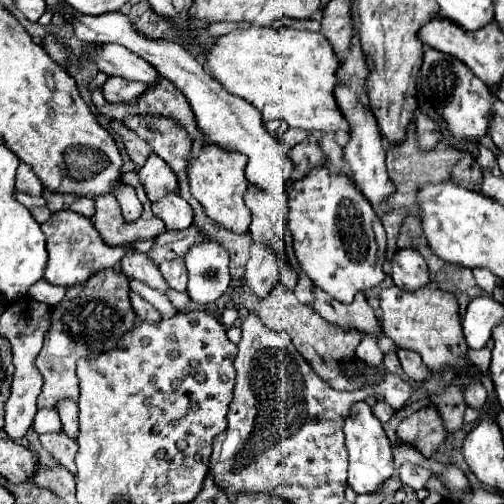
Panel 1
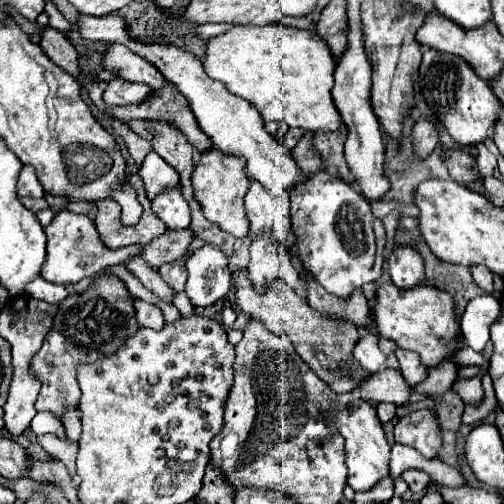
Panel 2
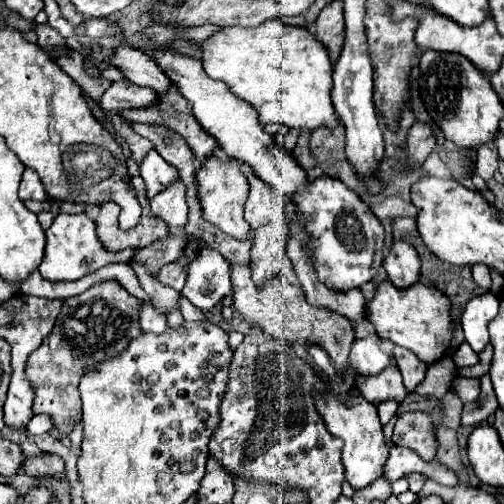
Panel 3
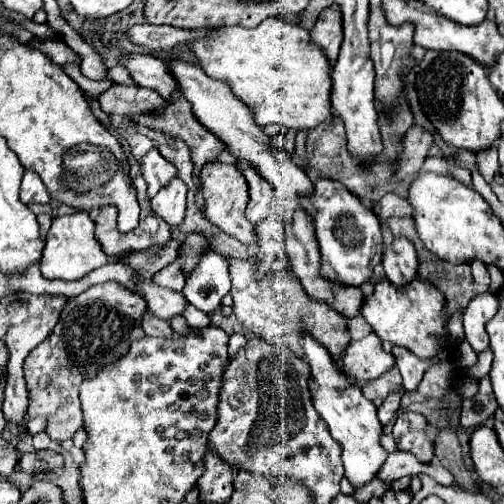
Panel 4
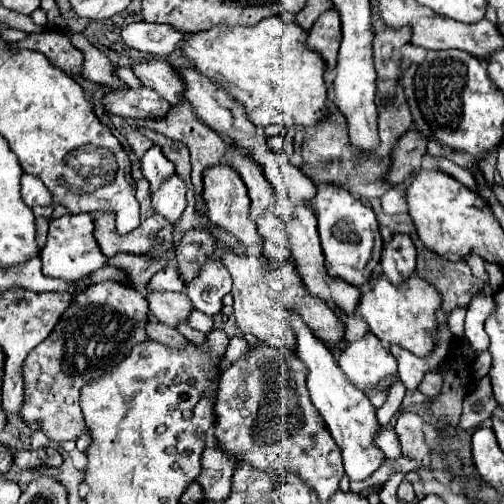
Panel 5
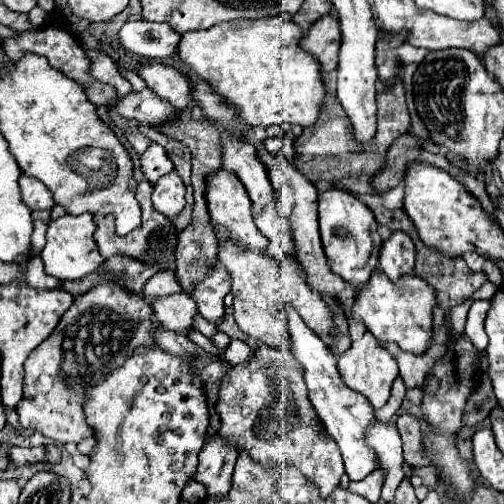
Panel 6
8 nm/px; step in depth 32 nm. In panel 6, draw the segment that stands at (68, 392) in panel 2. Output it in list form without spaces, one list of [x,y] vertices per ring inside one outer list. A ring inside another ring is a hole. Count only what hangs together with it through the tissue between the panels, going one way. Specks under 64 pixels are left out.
[[[104,282],[76,296],[54,332],[24,362],[24,398],[18,408],[22,426],[42,432],[58,444],[78,444],[84,436],[92,436],[82,410],[86,384],[96,384],[112,368],[118,368],[126,360],[126,352],[134,352],[144,344],[156,344],[152,340],[156,324],[144,296],[126,292],[118,284]]]

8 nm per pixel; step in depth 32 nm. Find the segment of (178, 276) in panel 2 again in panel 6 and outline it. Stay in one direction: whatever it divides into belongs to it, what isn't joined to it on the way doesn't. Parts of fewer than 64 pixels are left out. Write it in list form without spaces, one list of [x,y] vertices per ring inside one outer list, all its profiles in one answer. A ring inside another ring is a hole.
[[[170,266],[166,270],[160,270],[156,272],[148,284],[144,286],[144,298],[146,300],[152,300],[156,296],[168,296],[168,294],[174,294],[174,292],[182,292],[180,290],[180,282],[176,278],[176,268]]]

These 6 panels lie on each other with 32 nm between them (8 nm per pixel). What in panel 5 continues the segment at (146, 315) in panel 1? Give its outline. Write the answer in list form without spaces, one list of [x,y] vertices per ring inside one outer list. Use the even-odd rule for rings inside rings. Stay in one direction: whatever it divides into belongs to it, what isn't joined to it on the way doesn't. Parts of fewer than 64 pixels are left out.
[[[148,318],[148,322],[146,322],[146,334],[148,334],[150,338],[160,340],[162,344],[176,344],[176,346],[188,344],[184,336],[180,336],[174,328],[170,328],[170,326],[158,322],[156,318]]]

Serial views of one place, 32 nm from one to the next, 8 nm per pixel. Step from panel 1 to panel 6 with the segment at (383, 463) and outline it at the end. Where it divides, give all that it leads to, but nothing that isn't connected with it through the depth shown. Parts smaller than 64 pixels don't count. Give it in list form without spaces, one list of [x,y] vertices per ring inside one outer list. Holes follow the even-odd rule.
[[[286,308],[286,312],[288,312],[290,336],[292,336],[290,350],[294,358],[304,366],[304,380],[310,390],[310,402],[318,418],[322,420],[326,432],[336,440],[350,480],[364,480],[370,472],[378,468],[378,456],[366,444],[366,430],[376,422],[374,408],[364,394],[354,392],[352,388],[346,386],[346,382],[342,380],[336,368],[336,358],[332,356],[332,352],[328,352],[328,346],[302,322],[300,314],[294,308]]]

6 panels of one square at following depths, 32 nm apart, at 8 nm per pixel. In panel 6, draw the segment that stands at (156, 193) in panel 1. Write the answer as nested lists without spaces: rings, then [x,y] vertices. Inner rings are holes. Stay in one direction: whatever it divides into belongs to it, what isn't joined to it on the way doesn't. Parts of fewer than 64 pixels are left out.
[[[152,144],[142,156],[140,156],[140,162],[142,162],[142,172],[146,176],[146,180],[156,186],[156,182],[170,174],[174,170],[174,164],[168,160],[164,148],[160,148],[158,144]]]

